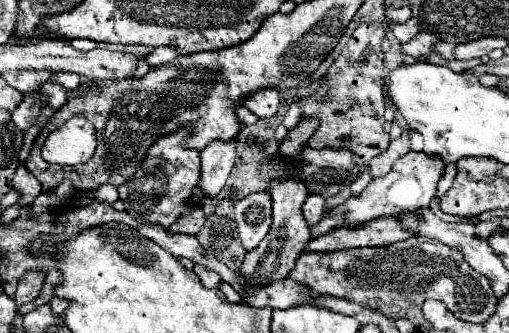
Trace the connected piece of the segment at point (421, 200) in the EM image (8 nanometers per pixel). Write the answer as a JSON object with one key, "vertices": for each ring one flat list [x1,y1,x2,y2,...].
{"vertices":[[413,150,407,152,393,164,389,174,385,174,381,178,373,178,361,194,349,198,345,204,327,212,323,216,323,220,311,228,311,236,321,236,337,226,357,226,357,224,369,222,373,218,393,216,393,214,399,214,405,210,413,212,417,208,429,206,431,198,435,196,435,188,445,174,445,168,447,168,447,162,443,158,439,158,437,154,425,154,425,152,413,152]]}

